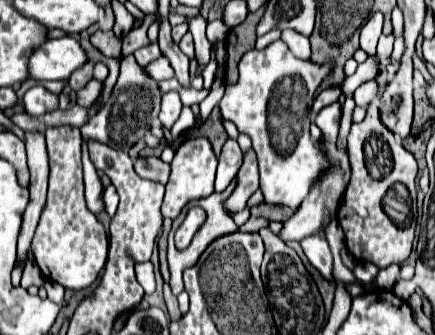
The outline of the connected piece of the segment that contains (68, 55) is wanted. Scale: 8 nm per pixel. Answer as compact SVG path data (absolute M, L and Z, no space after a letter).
M77 37L49 39L43 43L29 61L31 79L55 79L63 81L65 87L59 95L61 109L71 109L76 104L76 92L69 87L69 77L73 71L87 63L87 51Z

